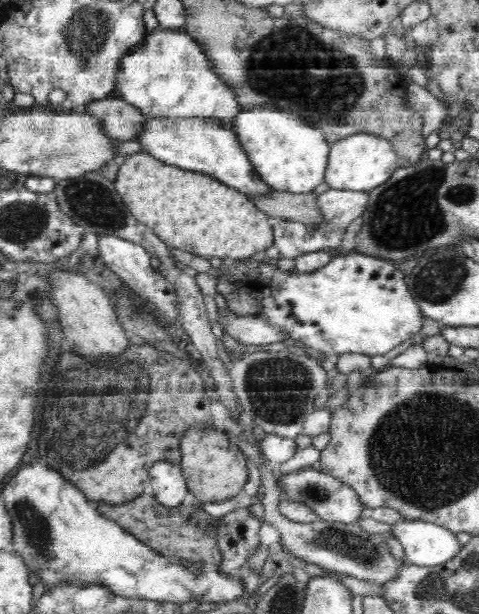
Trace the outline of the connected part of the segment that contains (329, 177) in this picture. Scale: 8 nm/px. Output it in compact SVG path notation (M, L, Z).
M355 133L331 143L323 181L332 189L367 192L386 183L398 166L398 155L390 139L374 133Z

